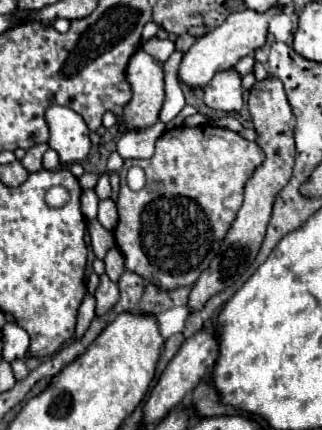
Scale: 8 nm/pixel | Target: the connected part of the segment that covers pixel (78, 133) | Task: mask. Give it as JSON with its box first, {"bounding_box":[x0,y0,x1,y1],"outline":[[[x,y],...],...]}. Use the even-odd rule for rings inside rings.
{"bounding_box":[48,106,90,164],"outline":[[[66,106],[48,108],[48,126],[50,126],[50,148],[58,152],[62,164],[82,162],[90,148],[90,130],[80,114]]]}

